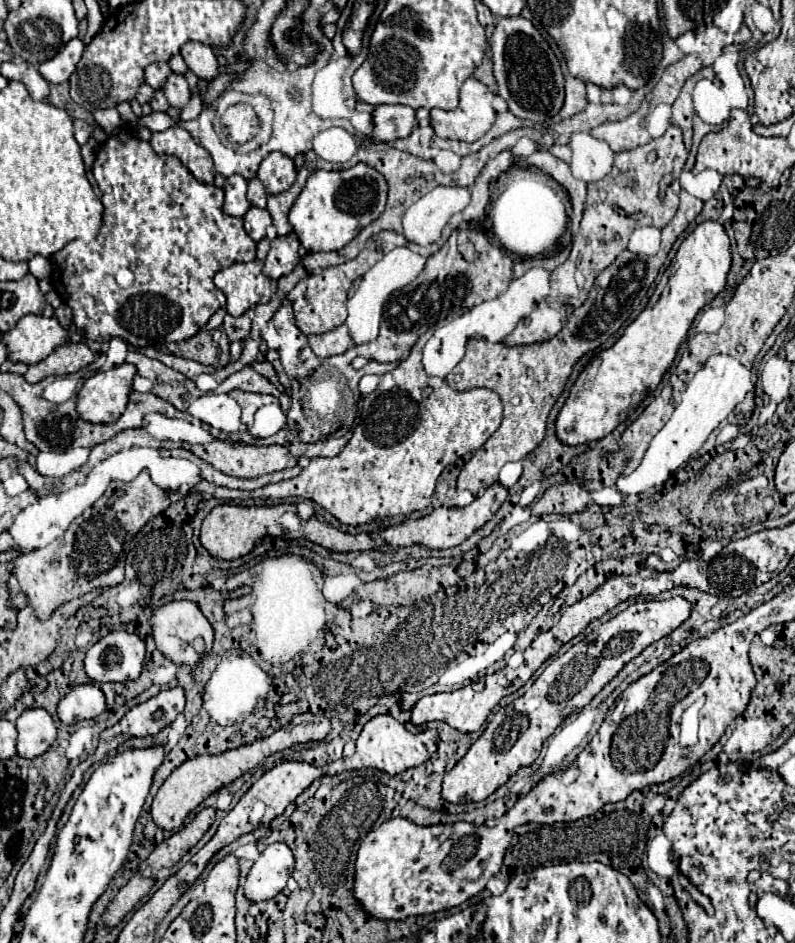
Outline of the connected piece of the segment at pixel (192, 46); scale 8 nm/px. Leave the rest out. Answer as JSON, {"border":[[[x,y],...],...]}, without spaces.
{"border":[[[187,43],[181,51],[189,71],[193,71],[203,81],[213,81],[219,75],[219,63],[211,47],[203,43]]]}

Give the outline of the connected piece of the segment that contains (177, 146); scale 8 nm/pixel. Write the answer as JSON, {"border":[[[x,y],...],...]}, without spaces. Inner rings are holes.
{"border":[[[169,127],[167,131],[153,133],[149,143],[157,155],[177,157],[199,183],[205,183],[205,185],[213,183],[215,173],[213,173],[211,155],[201,145],[197,145],[185,129]]]}

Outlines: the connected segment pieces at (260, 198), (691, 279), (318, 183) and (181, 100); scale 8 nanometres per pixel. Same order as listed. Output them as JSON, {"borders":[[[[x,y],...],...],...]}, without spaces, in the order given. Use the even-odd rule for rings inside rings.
{"borders":[[[[259,179],[249,181],[249,193],[247,193],[247,199],[251,201],[251,205],[265,209],[265,205],[267,205],[267,191],[265,191],[263,183],[259,183]]],[[[717,221],[697,225],[679,245],[647,307],[623,331],[613,347],[597,355],[599,367],[595,375],[589,375],[587,369],[579,373],[565,405],[555,419],[555,433],[563,445],[581,445],[603,439],[621,423],[635,391],[651,393],[657,389],[681,343],[685,341],[697,313],[725,289],[729,267],[731,249],[723,225]]],[[[365,163],[343,171],[315,171],[295,199],[289,211],[289,223],[307,251],[337,251],[345,247],[357,233],[375,221],[387,201],[387,183],[383,175]]],[[[171,75],[171,79],[167,79],[165,87],[163,87],[163,93],[167,95],[167,101],[171,107],[177,107],[177,109],[183,109],[189,99],[191,99],[191,91],[189,91],[189,85],[185,81],[183,75]]]]}

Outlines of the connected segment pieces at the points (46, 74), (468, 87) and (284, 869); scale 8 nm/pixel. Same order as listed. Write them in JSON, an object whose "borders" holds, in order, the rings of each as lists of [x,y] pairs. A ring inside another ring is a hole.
{"borders":[[[[71,39],[63,47],[63,51],[59,51],[53,59],[39,65],[41,77],[49,83],[67,81],[71,77],[71,73],[75,71],[75,65],[79,63],[81,55],[83,55],[83,47],[85,47],[85,43],[81,39]]],[[[469,77],[459,91],[459,105],[453,111],[443,111],[443,109],[431,109],[431,127],[435,129],[437,137],[443,139],[457,139],[457,141],[467,141],[473,143],[481,139],[495,123],[495,109],[493,109],[493,93],[487,89],[487,85],[479,83],[477,79]]],[[[285,843],[269,845],[253,863],[243,885],[245,897],[253,903],[267,901],[283,891],[293,873],[293,853]]]]}

